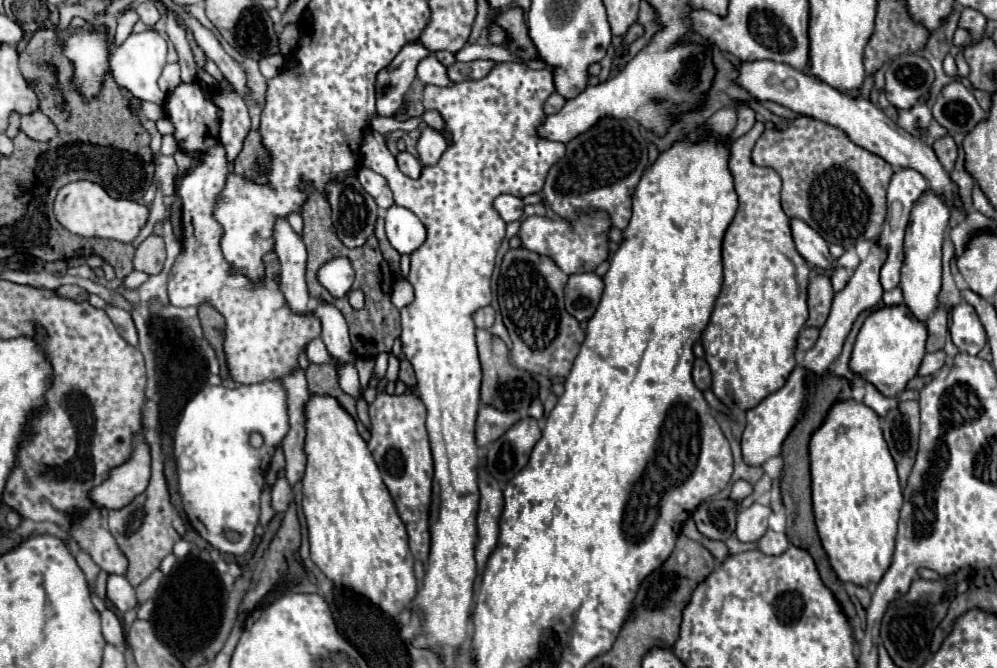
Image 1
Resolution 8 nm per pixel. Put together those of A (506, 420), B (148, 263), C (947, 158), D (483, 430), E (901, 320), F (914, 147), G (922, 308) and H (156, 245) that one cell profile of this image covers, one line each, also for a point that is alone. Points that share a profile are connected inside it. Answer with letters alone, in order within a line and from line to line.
A D
B H
C
E
F
G

